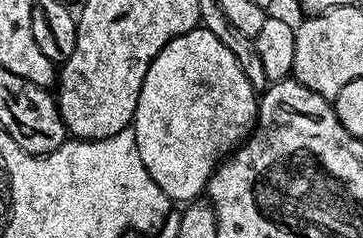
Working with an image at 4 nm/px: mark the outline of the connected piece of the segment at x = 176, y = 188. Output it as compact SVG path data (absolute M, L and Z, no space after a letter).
M201 27L180 35L160 50L144 75L144 87L136 103L132 132L136 135L138 157L144 159L148 175L156 179L156 187L170 197L171 202L189 203L201 198L214 170L249 138L258 119L259 94L248 83L236 55Z

